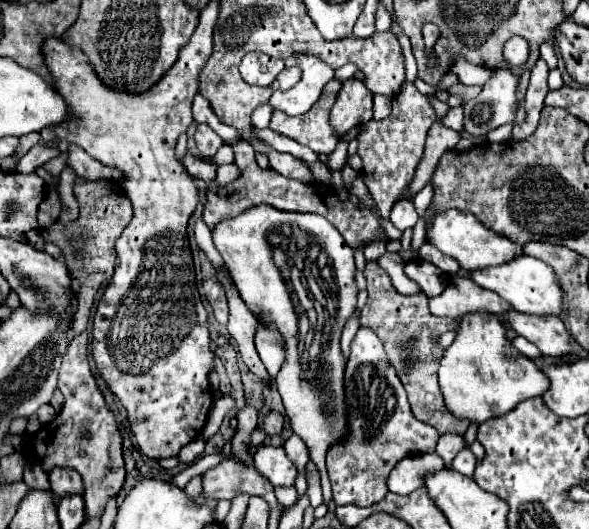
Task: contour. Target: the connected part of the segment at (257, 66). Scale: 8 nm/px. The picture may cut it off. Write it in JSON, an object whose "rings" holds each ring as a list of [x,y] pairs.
{"rings":[[[246,53],[240,63],[240,74],[243,79],[258,85],[272,85],[276,79],[276,73],[280,73],[286,67],[294,65],[294,57],[290,59],[272,59],[264,57],[262,53]]]}

